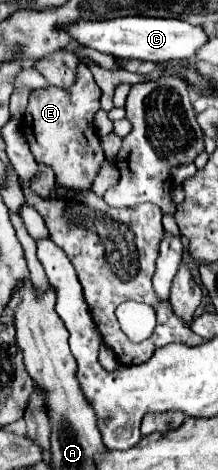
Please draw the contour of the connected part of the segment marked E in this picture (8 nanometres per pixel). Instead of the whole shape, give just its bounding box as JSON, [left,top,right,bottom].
[24,64,104,192]

